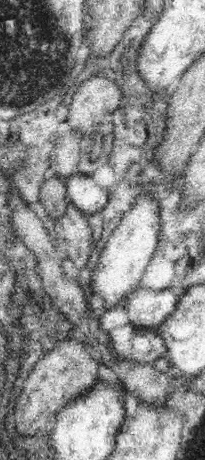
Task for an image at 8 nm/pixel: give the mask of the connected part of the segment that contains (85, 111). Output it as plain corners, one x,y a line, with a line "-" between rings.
94,74
75,88
71,100
68,122
71,130
92,135
100,124
105,122
104,115
119,108
124,89
112,81
112,77

